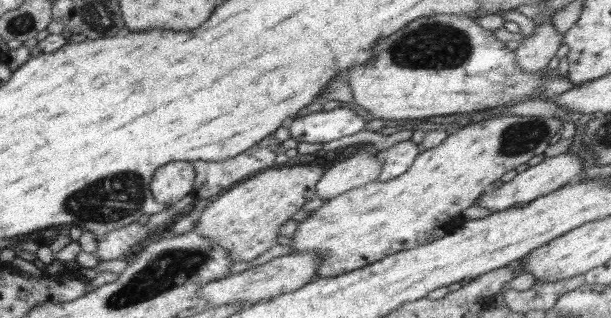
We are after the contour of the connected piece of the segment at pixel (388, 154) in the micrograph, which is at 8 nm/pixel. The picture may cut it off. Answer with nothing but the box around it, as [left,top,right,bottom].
[376,140,420,182]

